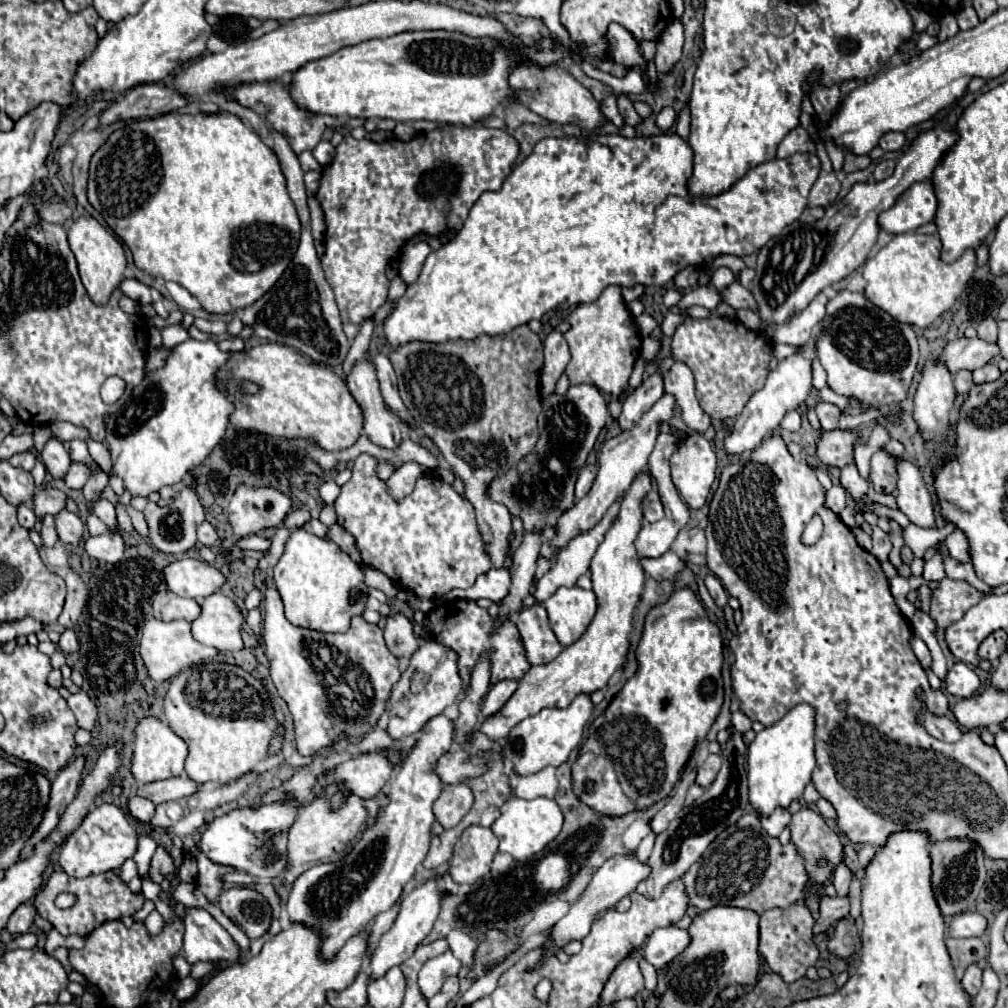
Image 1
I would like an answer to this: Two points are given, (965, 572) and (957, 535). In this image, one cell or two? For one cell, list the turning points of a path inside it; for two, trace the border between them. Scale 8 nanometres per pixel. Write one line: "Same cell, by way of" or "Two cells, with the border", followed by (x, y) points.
Two cells, with the border (945, 541), (946, 546), (949, 550), (949, 555), (952, 556), (953, 559), (959, 560), (961, 563), (971, 562)

